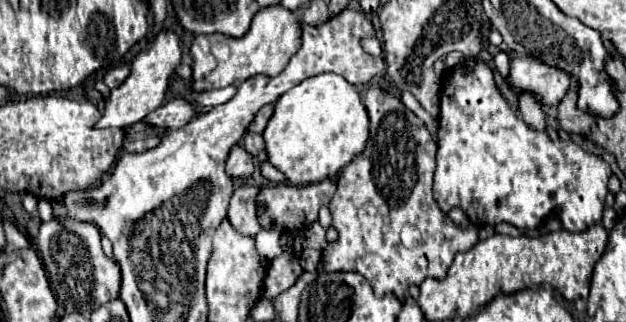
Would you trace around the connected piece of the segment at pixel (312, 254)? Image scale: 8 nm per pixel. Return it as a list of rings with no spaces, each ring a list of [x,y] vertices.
[[[305,249],[301,253],[300,264],[305,271],[316,272],[321,260],[322,252],[316,249]]]

